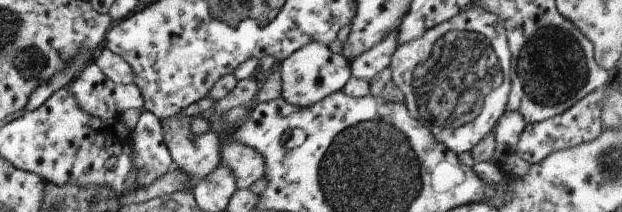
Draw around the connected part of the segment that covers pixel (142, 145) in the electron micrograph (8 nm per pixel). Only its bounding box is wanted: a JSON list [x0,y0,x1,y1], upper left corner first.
[119,110,173,196]

